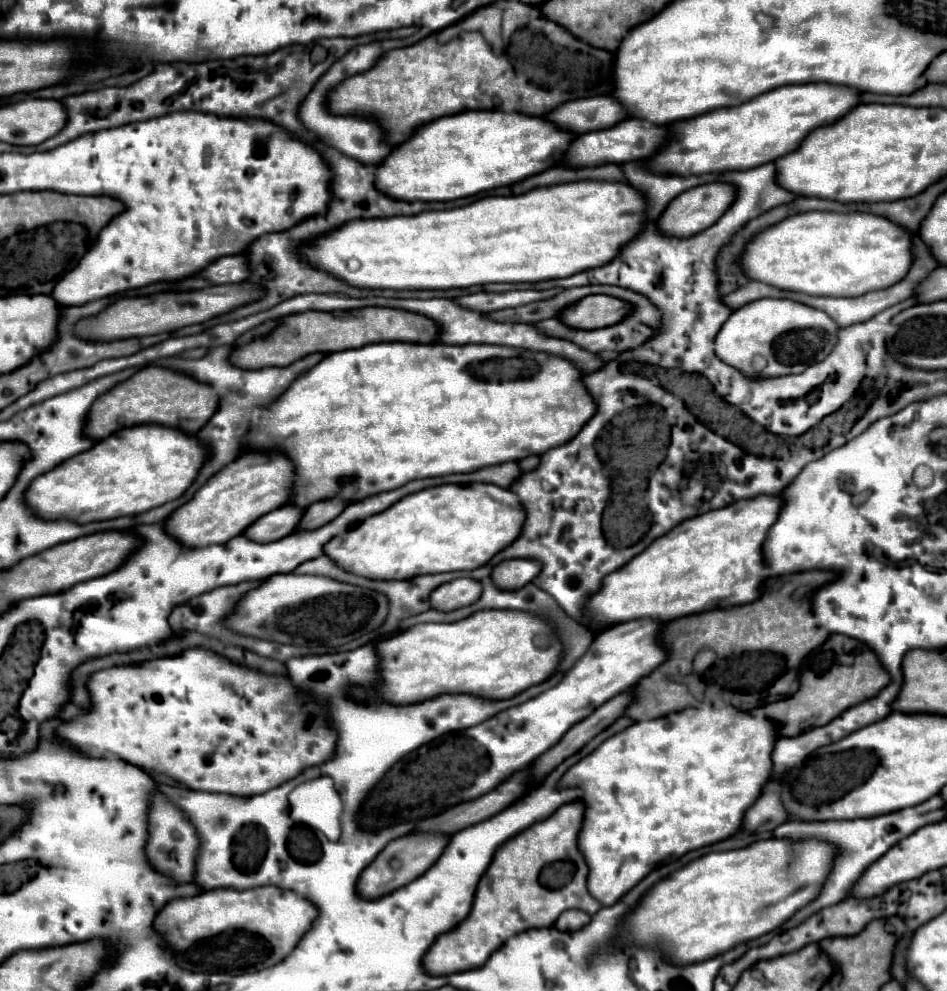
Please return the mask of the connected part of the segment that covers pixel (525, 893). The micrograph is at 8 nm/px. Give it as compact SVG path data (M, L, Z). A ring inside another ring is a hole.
M583 800L561 806L553 816L533 824L509 842L505 842L483 874L471 914L451 932L441 934L425 954L429 974L455 974L479 968L509 938L529 928L549 928L565 910L583 910L595 914L601 904L587 890L589 866L577 846L583 826Z

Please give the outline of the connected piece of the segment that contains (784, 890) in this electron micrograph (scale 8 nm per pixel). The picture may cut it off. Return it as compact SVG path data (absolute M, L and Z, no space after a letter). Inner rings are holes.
M769 838L753 842L741 850L705 854L689 862L685 868L673 872L671 876L659 880L659 884L655 884L645 894L645 900L637 904L637 912L625 920L625 936L621 936L621 942L629 944L629 940L633 940L641 946L661 948L673 964L693 964L723 954L741 942L759 938L779 928L797 910L811 904L821 894L837 854L837 846L821 838Z

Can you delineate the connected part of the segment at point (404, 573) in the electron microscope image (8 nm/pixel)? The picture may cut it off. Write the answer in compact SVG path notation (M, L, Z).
M485 482L463 484L463 486L443 484L409 494L391 508L375 516L369 516L359 526L333 538L325 546L325 554L331 560L337 560L341 568L349 568L349 572L357 572L359 576L375 578L375 580L409 580L413 576L423 576L423 574L475 570L487 564L497 552L501 552L505 546L509 546L519 538L523 520L525 520L525 508L519 496L511 488L501 488Z

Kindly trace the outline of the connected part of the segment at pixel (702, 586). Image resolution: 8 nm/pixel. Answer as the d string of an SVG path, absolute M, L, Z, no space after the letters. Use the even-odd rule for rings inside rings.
M755 496L725 508L689 518L655 540L625 568L609 574L601 590L587 602L587 616L595 624L613 626L645 616L671 622L709 608L749 604L761 596L769 570L763 558L763 540L775 524L783 498Z

